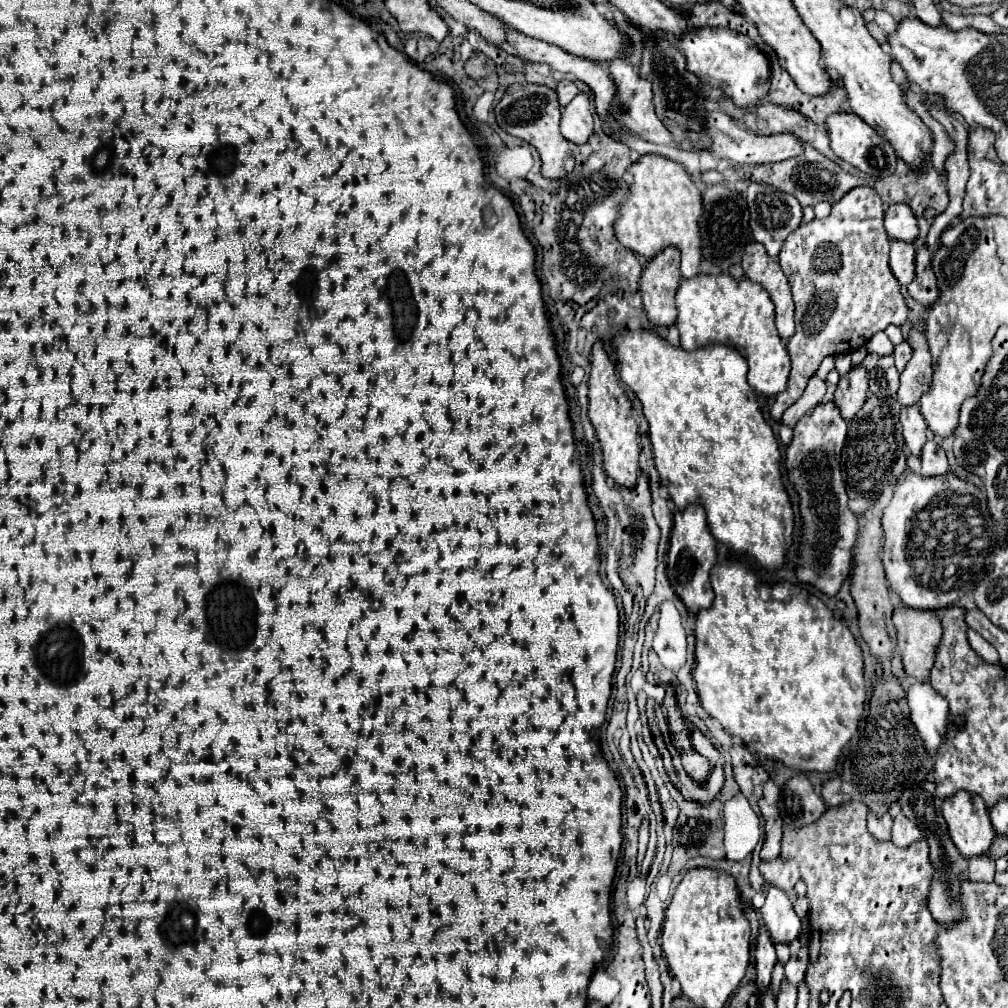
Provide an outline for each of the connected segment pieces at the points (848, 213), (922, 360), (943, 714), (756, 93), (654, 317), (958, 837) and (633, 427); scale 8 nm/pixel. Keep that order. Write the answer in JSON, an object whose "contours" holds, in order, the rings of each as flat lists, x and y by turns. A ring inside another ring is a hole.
{"contours":[[[854,188,850,190,840,202,832,206,832,214,824,220,814,218,808,224,800,224,792,236,784,242,784,248,780,250,778,262,782,272,786,274,794,304,796,304,796,332,788,338,786,348,790,352,792,360,792,372,788,378,788,386,784,392,780,392,770,408,772,420,780,422,782,414,788,406,792,406,804,392,808,380,816,374,820,362,826,356,838,356,838,354,850,354,856,348,864,346,876,332,884,330,890,324,902,326,908,318,908,306,904,302,904,296,900,292,900,284,896,282,894,274,888,266,888,252,890,252,890,238,884,230,884,204,874,188]],[[918,318,908,334,908,342,914,350,912,360,906,364,904,372,900,374,900,388,898,388,898,402,902,406,912,406,918,404,922,394,928,392,930,380,932,380,932,366,930,366,930,352,928,352,928,342,926,334,922,330,922,320]],[[914,680,908,686,908,706,912,710,912,724,920,732,926,750,934,756,946,736,948,702,928,684,928,680]],[[692,28,680,36,680,42,686,54,686,70,704,84,722,88,738,108,752,108,768,96,768,58,748,36,728,28]],[[666,246,660,254,650,258,640,278,640,292,644,310,652,324,672,326,676,320,674,294,680,284,680,250]],[[956,792,942,804,942,814,946,818,952,842,966,856,984,854,996,832,990,822,988,808,980,796,972,792]],[[596,342,594,348,592,348,592,366,590,366,588,388,590,388,588,416,590,416,592,424,594,424,596,438,600,442,602,468,604,468,606,476,614,480,616,486,634,488,636,480,638,480,638,474,640,474,640,466,638,466,638,456,640,456,638,424,632,418,632,412,630,412,632,404,630,404,624,388,620,386,616,366,608,358,608,354,604,352,602,342]]]}

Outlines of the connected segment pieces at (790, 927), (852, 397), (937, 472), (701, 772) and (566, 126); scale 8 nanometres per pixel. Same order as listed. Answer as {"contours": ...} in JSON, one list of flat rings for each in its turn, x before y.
{"contours":[[[770,886,766,894,766,902,762,906,762,922,766,924,772,940,790,944,798,938,800,932,800,918,794,912,794,898,788,896,784,890]],[[864,366,852,368,846,376,840,376,834,402,840,408,844,420,852,420,862,408,868,396,868,372]],[[928,440,922,448,922,476,942,476,948,472,944,448,936,440]],[[688,748,682,752,682,764,684,764,684,770,688,772,688,776,696,782,706,782,706,778,710,776,710,762,698,754,694,748]],[[578,92,576,98,562,108,560,130,562,136,572,144,586,144,594,132,594,118,592,118,592,102,584,92]]]}

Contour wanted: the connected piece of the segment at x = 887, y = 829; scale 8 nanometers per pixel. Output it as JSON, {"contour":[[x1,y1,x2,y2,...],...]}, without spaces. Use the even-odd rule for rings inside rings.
{"contour":[[868,814,868,832,876,838,876,840,890,840,890,832,892,832,892,816,884,814,884,816,876,816,876,814]]}

